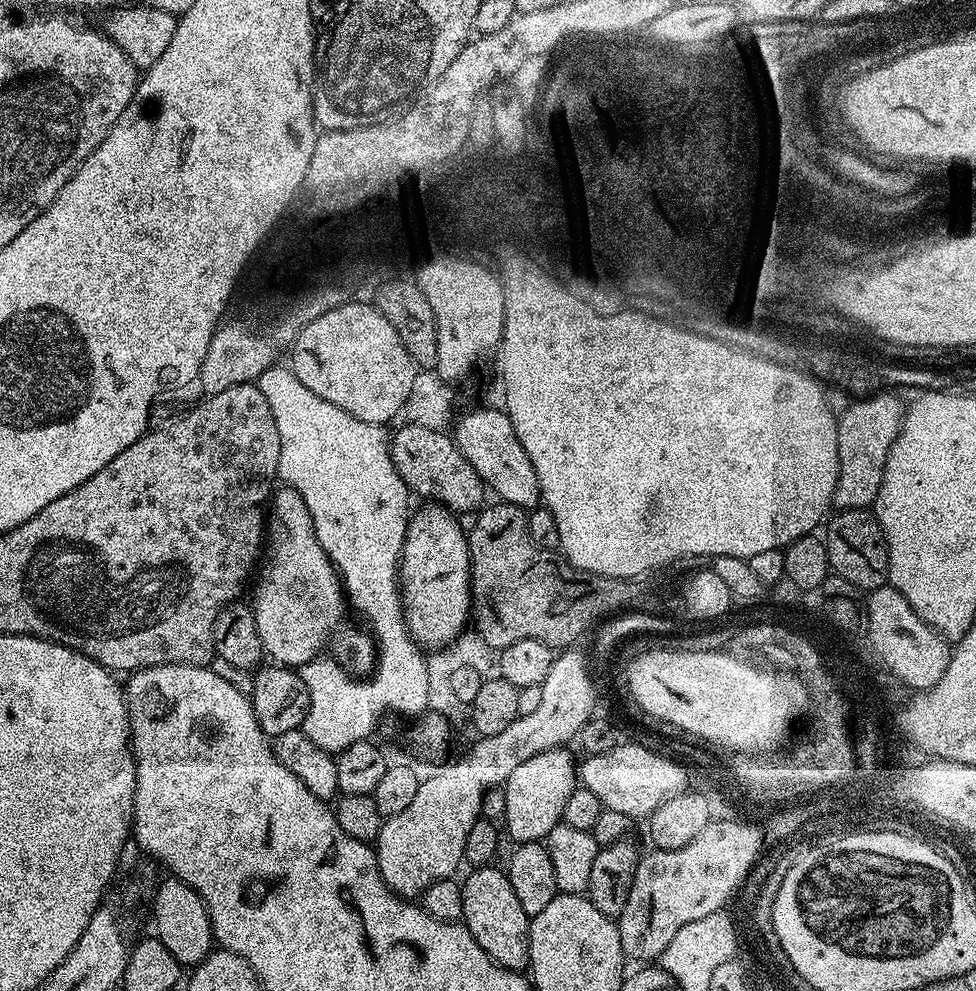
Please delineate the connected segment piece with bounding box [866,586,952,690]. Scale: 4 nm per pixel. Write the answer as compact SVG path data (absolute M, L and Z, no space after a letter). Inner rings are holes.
M885 586L871 589L866 596L866 613L871 617L872 639L875 640L876 647L883 653L888 664L895 668L896 673L900 673L900 676L911 681L912 684L916 684L920 690L932 688L938 682L938 678L942 678L942 674L946 674L946 666L952 657L949 641L945 640L940 633L935 632L912 609L910 602L906 602L906 598L897 588Z

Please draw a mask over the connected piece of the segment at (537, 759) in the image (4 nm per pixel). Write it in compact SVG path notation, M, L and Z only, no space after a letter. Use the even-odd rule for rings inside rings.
M567 747L551 748L542 754L534 754L534 758L526 758L526 762L522 762L522 766L518 766L518 770L514 770L514 774L510 774L510 778L502 785L506 794L504 828L506 836L508 832L512 842L534 844L543 841L550 834L550 830L554 830L554 826L563 821L566 802L578 786L578 760L577 757L572 757L568 751Z

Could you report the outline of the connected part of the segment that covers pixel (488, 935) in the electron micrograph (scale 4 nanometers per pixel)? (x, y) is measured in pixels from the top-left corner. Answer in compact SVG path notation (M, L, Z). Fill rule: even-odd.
M476 866L471 869L465 880L462 880L462 923L470 930L474 942L486 950L486 954L503 968L512 972L519 972L528 968L528 922L526 910L518 903L514 895L514 886L510 886L507 871L496 869L496 866Z

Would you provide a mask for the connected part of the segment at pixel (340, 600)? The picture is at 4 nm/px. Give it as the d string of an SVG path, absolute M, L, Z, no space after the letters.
M280 486L273 491L266 509L266 540L266 551L254 580L256 593L250 599L254 622L258 626L258 636L262 638L265 653L269 657L273 656L271 659L277 665L299 666L315 660L332 640L331 655L349 673L371 673L378 655L376 641L363 627L340 628L340 623L344 620L344 608L346 612L344 586L340 583L340 573L330 562L326 550L322 550L322 542L318 542L318 534L314 534L314 518L310 518L310 510L306 510L306 502L302 502L302 494L298 494L298 490Z

